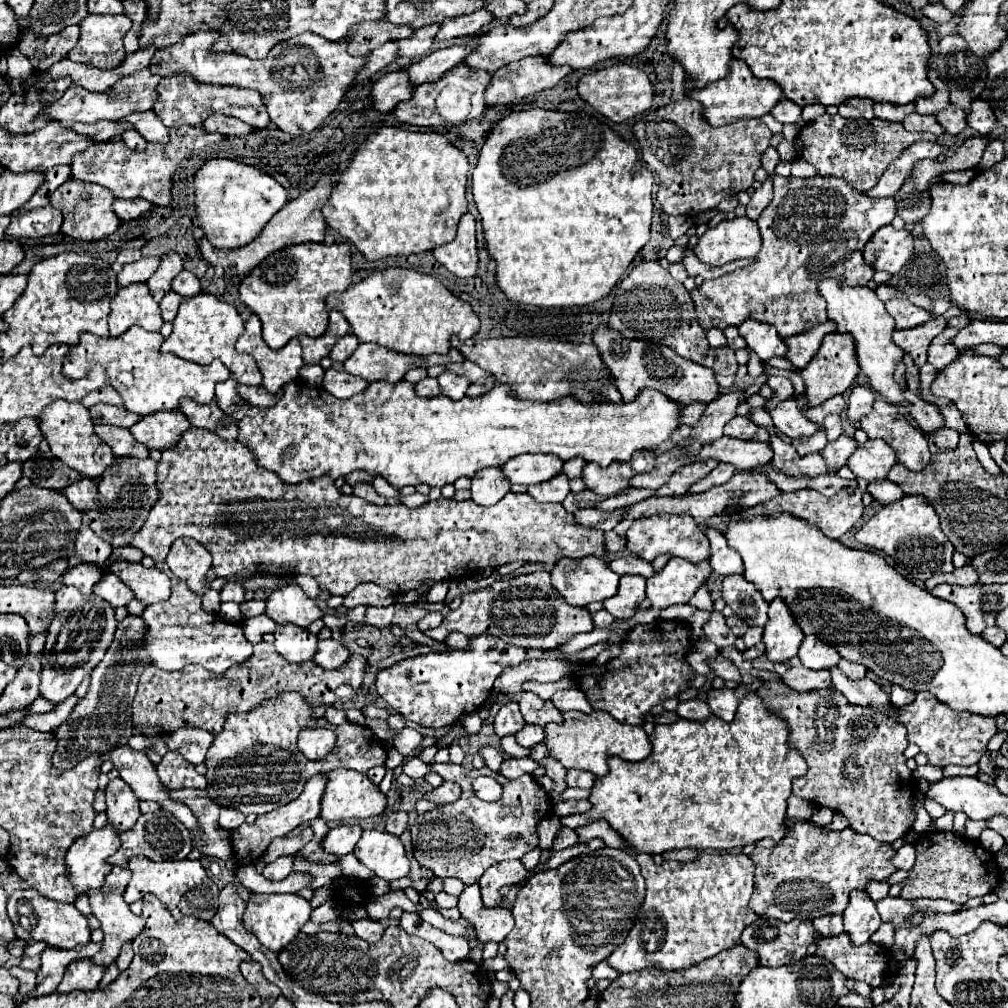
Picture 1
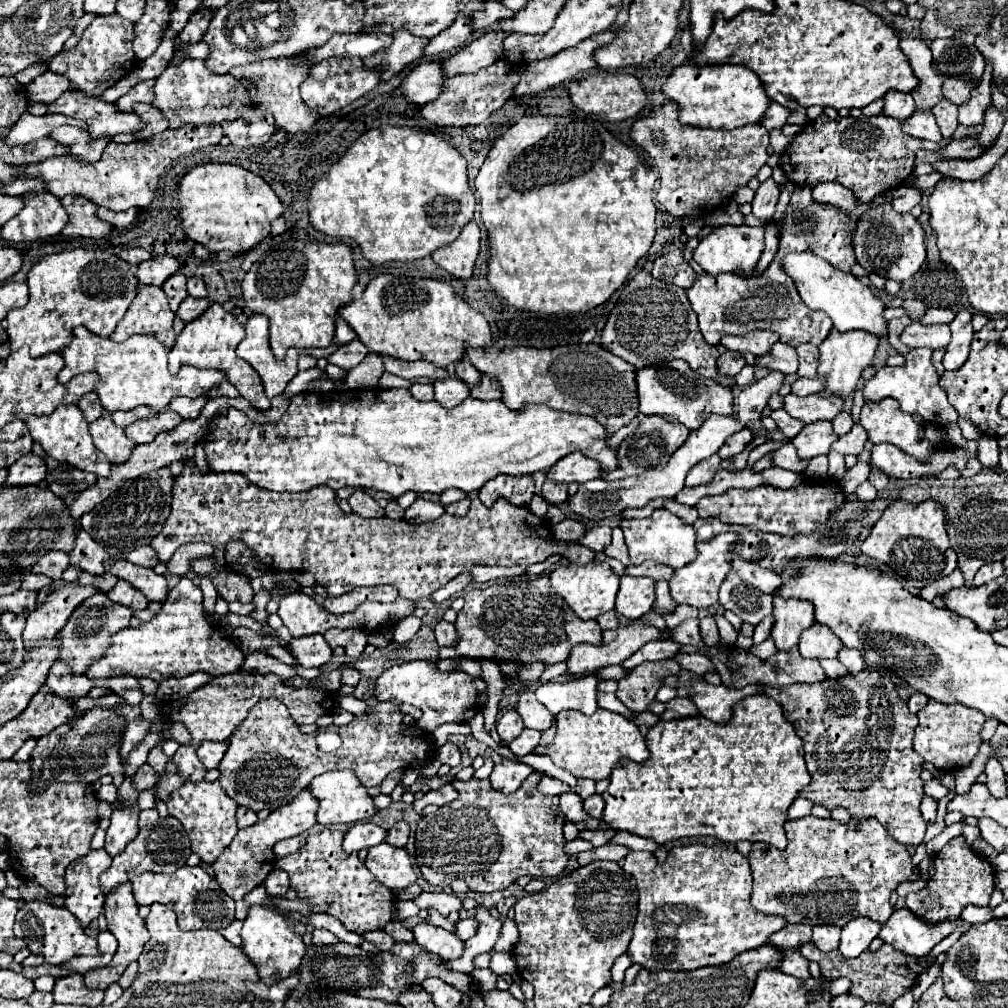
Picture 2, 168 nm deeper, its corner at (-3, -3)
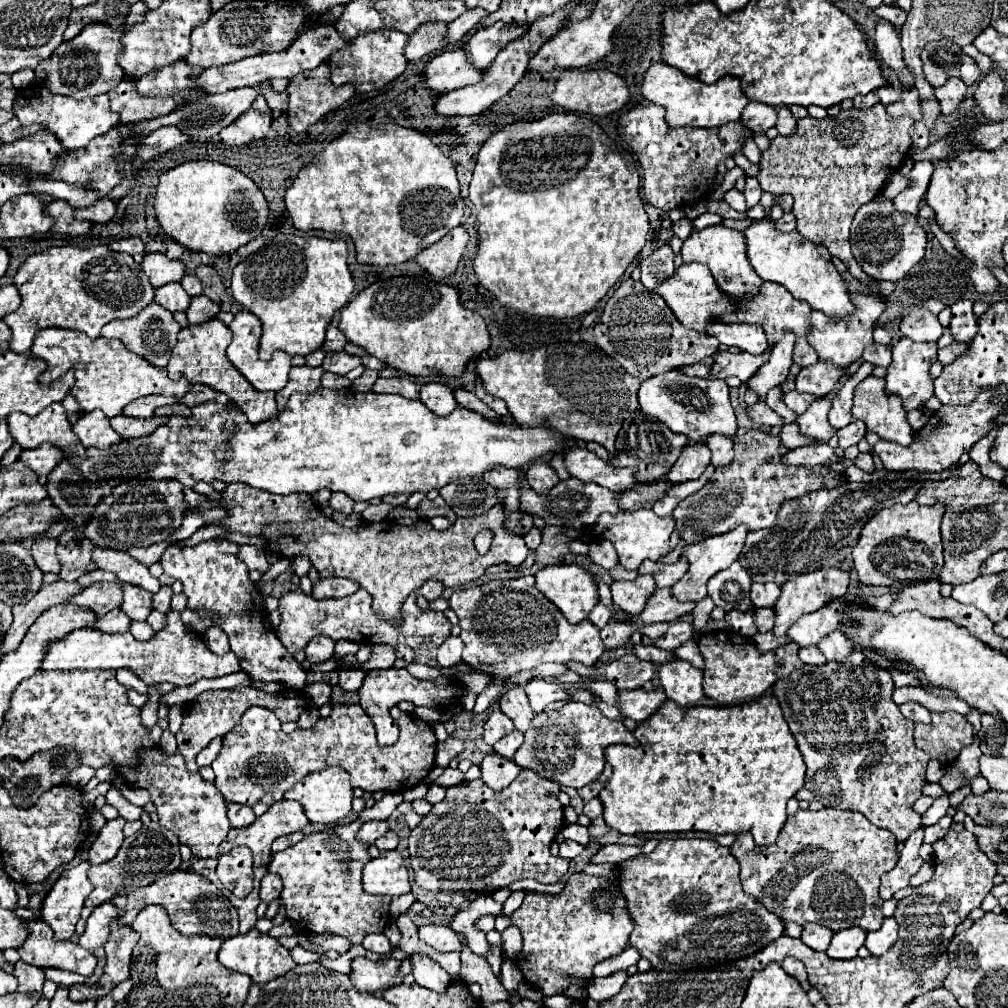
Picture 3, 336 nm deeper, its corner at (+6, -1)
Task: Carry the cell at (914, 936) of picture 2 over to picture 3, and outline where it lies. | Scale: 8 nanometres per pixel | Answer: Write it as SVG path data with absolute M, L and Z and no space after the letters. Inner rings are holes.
M884 918L882 928L876 932L868 932L864 946L870 950L872 956L882 956L898 938L898 924L894 918Z

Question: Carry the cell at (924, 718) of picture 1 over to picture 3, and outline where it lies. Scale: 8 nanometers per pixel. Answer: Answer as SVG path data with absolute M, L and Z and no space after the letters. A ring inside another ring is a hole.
M958 712L932 714L932 724L916 724L914 742L920 750L928 752L942 766L950 766L958 758L960 750L972 742L972 724L966 720L966 716L962 716Z

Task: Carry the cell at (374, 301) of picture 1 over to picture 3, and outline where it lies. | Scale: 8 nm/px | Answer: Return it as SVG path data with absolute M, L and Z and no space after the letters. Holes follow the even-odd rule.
M414 278L406 288L374 282L340 310L338 328L352 344L408 376L440 374L458 378L468 362L480 358L490 348L484 318L466 310L452 286L432 284L422 278Z

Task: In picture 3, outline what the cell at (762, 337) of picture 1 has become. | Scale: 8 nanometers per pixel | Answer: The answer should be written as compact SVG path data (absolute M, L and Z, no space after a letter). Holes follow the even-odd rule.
M710 322L706 334L716 336L724 346L736 346L748 354L762 354L768 348L764 330L758 324L716 324Z

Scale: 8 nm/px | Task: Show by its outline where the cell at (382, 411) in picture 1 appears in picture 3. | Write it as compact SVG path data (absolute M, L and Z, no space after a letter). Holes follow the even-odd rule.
M318 388L316 392L310 392L310 394L292 394L284 412L274 418L274 420L268 420L264 424L258 424L258 426L252 426L248 424L246 415L238 408L227 408L230 404L231 399L224 393L219 393L218 396L209 402L204 402L196 408L192 408L192 416L188 420L186 426L178 426L178 418L170 418L166 426L160 426L156 432L148 434L148 436L140 436L140 438L132 438L132 440L122 440L118 442L116 446L108 448L108 450L100 450L100 448L88 448L86 450L86 458L72 458L70 464L80 470L82 474L82 480L88 484L88 486L94 486L98 488L98 484L108 484L110 488L118 486L120 482L126 482L130 478L148 478L148 480L178 480L182 482L186 488L192 488L196 482L208 482L212 484L214 480L220 480L220 482L240 482L240 484L246 484L246 486L252 486L252 488L258 488L258 490L266 490L266 492L272 492L272 494L292 494L292 492L306 492L306 494L314 494L318 492L320 488L328 488L330 492L344 492L348 494L354 502L368 502L372 498L382 498L386 494L396 494L396 492L430 492L432 488L434 490L440 490L444 484L448 482L456 482L458 478L464 478L464 476L482 476L484 470L492 468L492 466L506 466L506 468L528 468L532 462L540 460L542 456L546 454L552 454L556 448L560 448L564 442L568 442L566 438L560 436L560 432L552 432L548 430L548 426L536 426L536 428L524 428L524 426L512 426L512 424L492 424L490 420L482 418L480 414L468 410L468 408L462 408L458 406L450 416L436 416L432 412L428 412L428 408L420 402L420 400L406 400L404 396L396 396L396 394L374 394L374 392L354 392L352 388L344 388L344 390L328 390L328 388Z

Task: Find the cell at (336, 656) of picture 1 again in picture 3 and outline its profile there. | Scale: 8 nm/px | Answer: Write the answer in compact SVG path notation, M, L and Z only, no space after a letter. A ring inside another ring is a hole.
M344 670L340 672L340 688L344 692L358 692L364 680L364 672L362 670Z

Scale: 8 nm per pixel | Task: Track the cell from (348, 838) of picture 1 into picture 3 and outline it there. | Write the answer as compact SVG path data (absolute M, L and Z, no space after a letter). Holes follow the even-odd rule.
M380 820L380 822L366 822L362 828L360 828L360 832L358 832L358 840L362 840L362 842L368 842L368 844L372 844L376 838L380 838L380 836L384 836L386 832L388 832L388 822L386 820Z

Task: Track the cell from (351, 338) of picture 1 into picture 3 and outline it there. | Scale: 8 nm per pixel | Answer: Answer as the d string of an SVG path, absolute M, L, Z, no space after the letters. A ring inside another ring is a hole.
M340 350L340 352L330 352L330 354L326 354L322 368L324 368L326 372L338 374L338 376L346 376L350 370L354 370L354 368L360 366L360 364L362 364L362 360L360 360L358 356L350 356L350 354L346 354L344 350Z

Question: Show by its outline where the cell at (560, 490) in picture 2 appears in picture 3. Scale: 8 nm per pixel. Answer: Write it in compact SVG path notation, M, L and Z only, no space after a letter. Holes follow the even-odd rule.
M538 462L538 464L530 464L530 466L532 468L526 470L526 480L536 492L546 492L548 488L552 488L558 482L558 474L554 472L554 468L550 464Z

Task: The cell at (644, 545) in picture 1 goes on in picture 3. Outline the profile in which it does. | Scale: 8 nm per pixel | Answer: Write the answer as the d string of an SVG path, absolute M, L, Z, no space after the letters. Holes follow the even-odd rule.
M638 508L634 512L624 512L620 510L616 516L612 514L602 514L598 518L598 522L590 528L590 532L604 540L610 540L616 548L616 554L618 554L618 560L624 568L628 570L638 570L638 566L644 562L644 560L658 560L662 556L666 556L670 552L670 546L668 546L668 540L670 540L670 534L674 532L674 520L670 516L662 516L658 518L652 508Z

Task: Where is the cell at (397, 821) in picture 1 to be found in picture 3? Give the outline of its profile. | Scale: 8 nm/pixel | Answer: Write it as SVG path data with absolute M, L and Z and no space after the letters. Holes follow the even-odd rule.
M386 832L382 838L378 838L376 842L374 842L374 846L378 848L378 850L394 850L396 846L398 846L398 836L396 836L396 832Z

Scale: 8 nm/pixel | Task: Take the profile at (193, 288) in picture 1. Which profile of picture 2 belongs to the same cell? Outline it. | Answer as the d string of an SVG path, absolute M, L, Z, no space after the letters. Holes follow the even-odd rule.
M195 276L187 280L187 292L189 292L193 298L205 298L205 296L207 296L207 290L205 290L203 280L199 280L199 278L195 278Z

